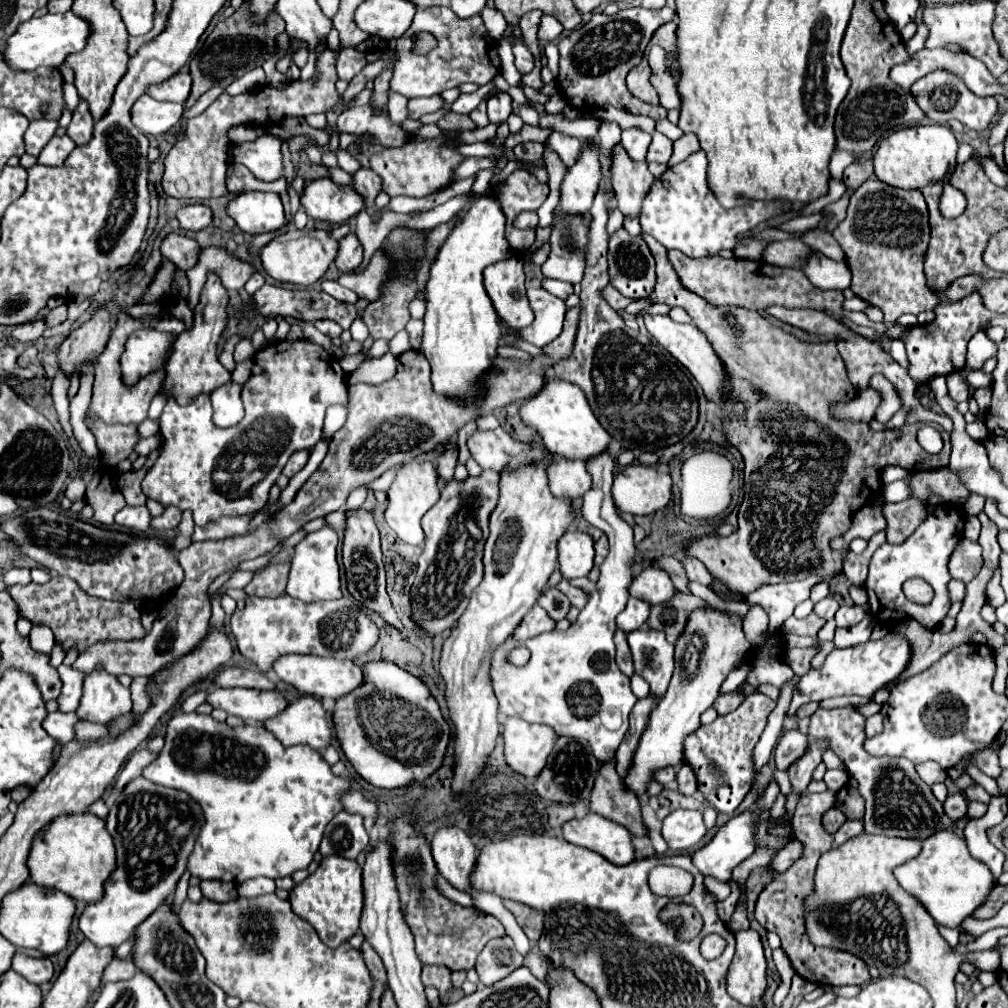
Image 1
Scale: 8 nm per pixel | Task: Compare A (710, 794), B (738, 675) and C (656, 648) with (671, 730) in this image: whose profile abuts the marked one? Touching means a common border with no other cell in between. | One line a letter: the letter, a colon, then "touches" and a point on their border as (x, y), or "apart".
A: touches (683, 741)
B: touches (728, 674)
C: touches (671, 675)

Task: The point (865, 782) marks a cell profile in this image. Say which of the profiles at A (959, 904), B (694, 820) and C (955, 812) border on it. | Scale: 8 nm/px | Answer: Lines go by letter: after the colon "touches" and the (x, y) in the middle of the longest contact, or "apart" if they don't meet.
A: touches (936, 832)
B: apart
C: touches (947, 814)

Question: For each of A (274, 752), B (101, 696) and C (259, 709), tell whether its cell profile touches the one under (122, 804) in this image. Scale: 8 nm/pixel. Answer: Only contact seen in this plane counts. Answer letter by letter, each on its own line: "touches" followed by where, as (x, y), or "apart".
A: touches (193, 800)
B: apart
C: apart

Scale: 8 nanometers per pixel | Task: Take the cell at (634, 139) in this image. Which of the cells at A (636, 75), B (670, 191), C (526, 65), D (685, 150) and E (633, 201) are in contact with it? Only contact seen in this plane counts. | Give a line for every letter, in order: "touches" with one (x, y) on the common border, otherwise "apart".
A: apart
B: apart
C: apart
D: apart
E: touches (628, 156)

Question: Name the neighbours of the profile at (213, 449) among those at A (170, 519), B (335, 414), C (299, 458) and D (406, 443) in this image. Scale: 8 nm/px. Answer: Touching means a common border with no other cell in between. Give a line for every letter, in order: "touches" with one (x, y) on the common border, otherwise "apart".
A: touches (174, 505)
B: touches (324, 414)
C: touches (291, 455)
D: touches (347, 394)

